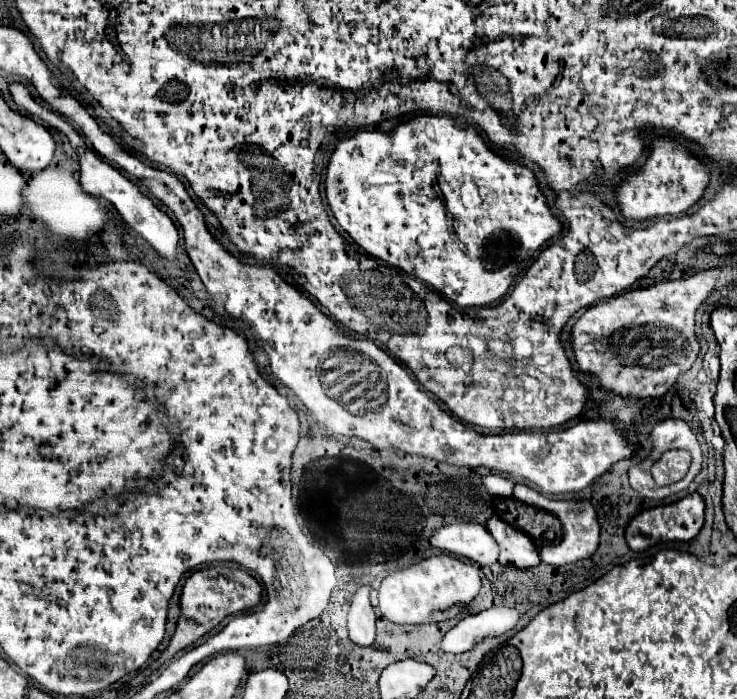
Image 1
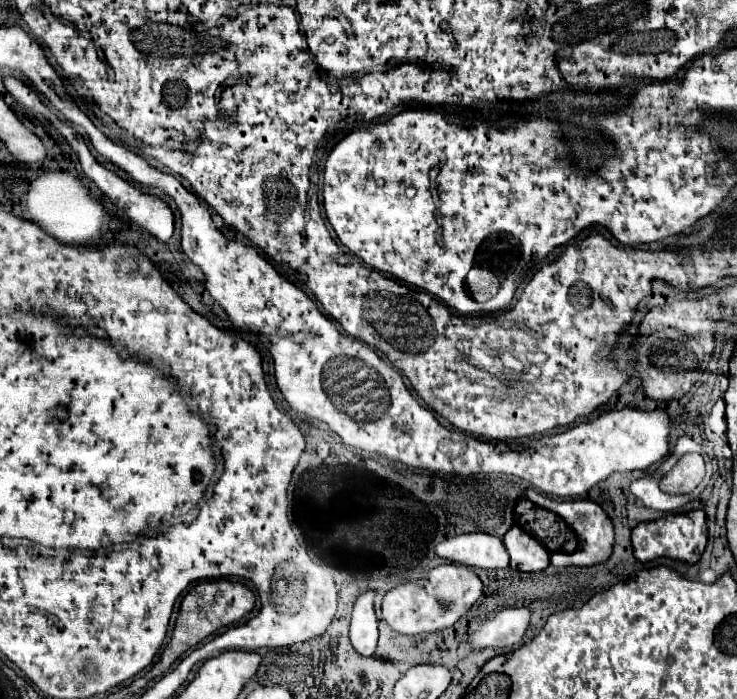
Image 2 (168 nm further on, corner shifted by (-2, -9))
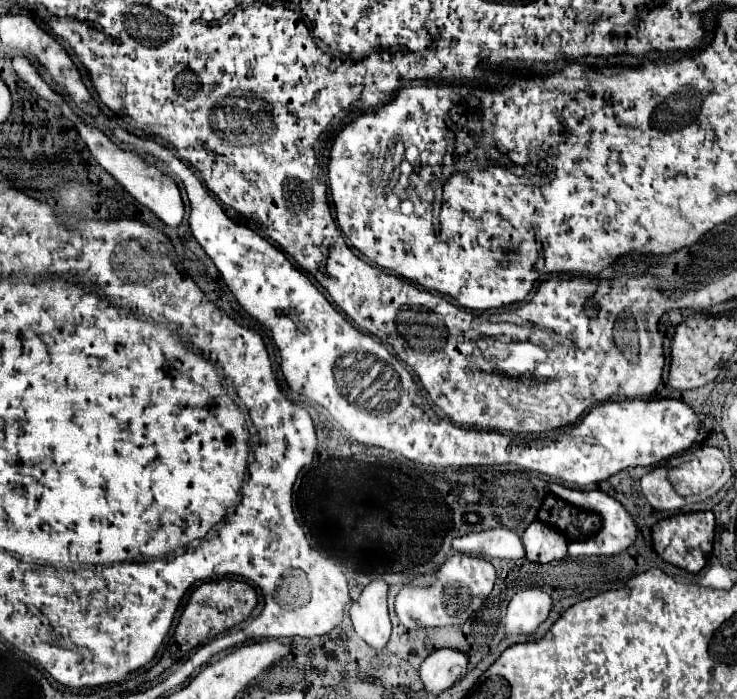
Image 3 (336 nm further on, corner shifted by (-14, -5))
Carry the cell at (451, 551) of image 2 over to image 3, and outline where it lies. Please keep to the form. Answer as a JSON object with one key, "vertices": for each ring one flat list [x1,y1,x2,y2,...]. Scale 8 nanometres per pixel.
{"vertices":[[493,528,485,532,471,532,453,540,453,548,481,558,523,558,525,548,521,538,507,528]]}

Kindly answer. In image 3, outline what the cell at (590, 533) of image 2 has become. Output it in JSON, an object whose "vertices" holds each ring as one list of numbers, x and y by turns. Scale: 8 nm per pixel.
{"vertices":[[551,484,551,492,559,498,563,498,565,502,571,502,573,506,597,512,603,518,603,526,591,538,587,538,583,542,569,542,571,556,613,556,613,554,627,550,635,542,637,526,635,526,633,516,623,508,621,502,617,502,609,494,605,494,603,490,573,490,573,488,565,488,561,484]]}

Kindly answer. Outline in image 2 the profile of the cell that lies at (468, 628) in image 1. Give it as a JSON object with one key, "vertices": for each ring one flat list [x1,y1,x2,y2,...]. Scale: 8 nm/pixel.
{"vertices":[[505,608,495,618,487,620,477,632,467,638,471,650,483,648,505,648,521,642,525,630,529,626,529,610,527,608]]}

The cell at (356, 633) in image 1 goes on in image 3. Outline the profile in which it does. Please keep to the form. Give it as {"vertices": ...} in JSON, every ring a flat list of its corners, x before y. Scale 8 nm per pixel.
{"vertices":[[373,580,351,604,349,616,355,632,371,646,385,648,391,636,391,620,387,612,387,582]]}

